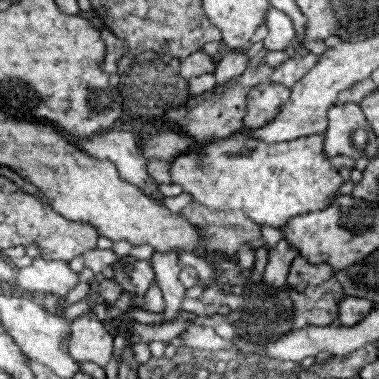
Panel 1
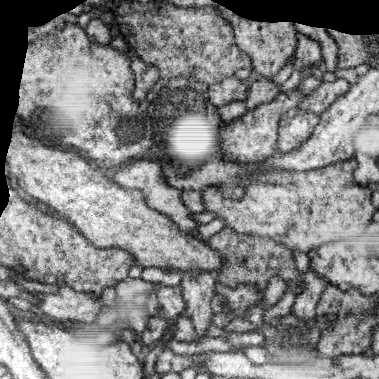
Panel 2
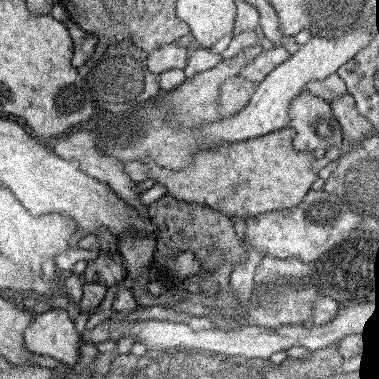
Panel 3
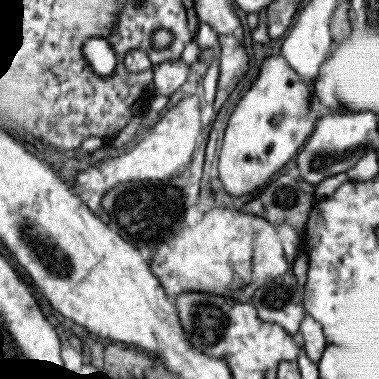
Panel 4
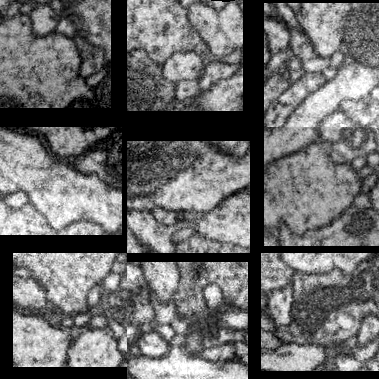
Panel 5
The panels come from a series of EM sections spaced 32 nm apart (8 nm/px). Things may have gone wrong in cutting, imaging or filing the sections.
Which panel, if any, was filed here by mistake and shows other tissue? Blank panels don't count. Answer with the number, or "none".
4

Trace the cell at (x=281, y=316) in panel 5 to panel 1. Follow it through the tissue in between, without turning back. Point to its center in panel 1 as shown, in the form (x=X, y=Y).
(x=280, y=258)

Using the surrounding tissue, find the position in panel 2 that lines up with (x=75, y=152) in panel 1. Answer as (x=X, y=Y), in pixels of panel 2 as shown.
(x=105, y=180)

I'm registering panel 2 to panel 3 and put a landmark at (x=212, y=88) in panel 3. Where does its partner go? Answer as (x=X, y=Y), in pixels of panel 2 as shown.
(x=273, y=120)

